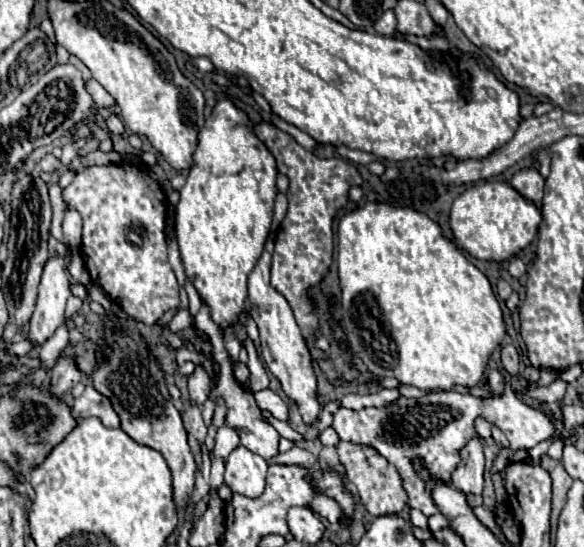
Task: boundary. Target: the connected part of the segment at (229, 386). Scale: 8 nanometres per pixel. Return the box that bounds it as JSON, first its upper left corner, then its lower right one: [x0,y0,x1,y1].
[194,303,280,457]

